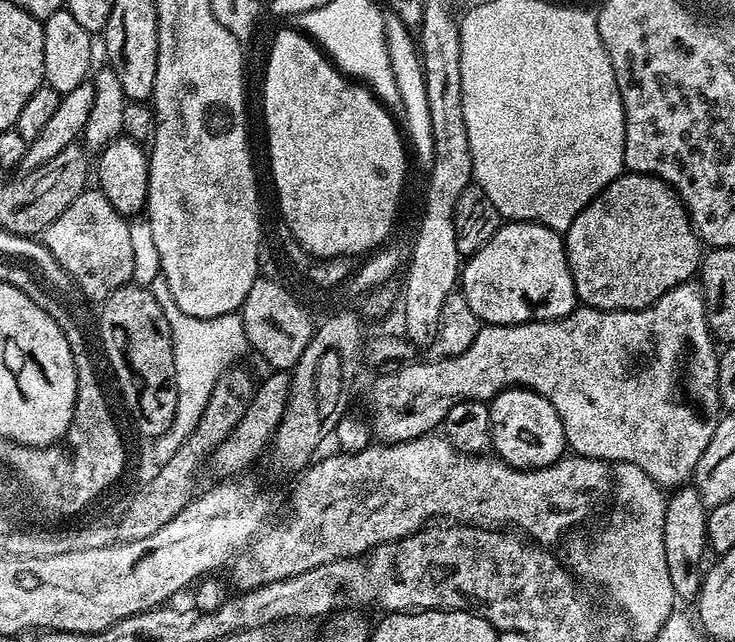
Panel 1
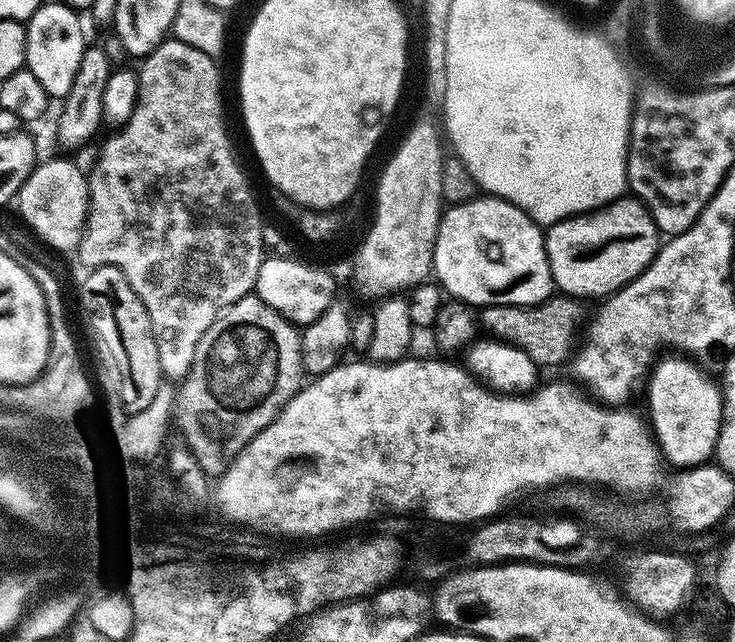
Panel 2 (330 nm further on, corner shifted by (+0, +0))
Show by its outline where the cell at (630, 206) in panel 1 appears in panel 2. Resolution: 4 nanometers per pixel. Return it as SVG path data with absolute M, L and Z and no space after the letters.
M621 198L605 208L597 208L594 212L585 212L582 216L574 216L570 220L560 220L544 232L544 245L552 271L552 283L565 296L585 298L584 296L600 296L607 298L620 291L634 278L638 278L650 266L650 262L660 250L662 233L656 227L647 208L635 198Z

